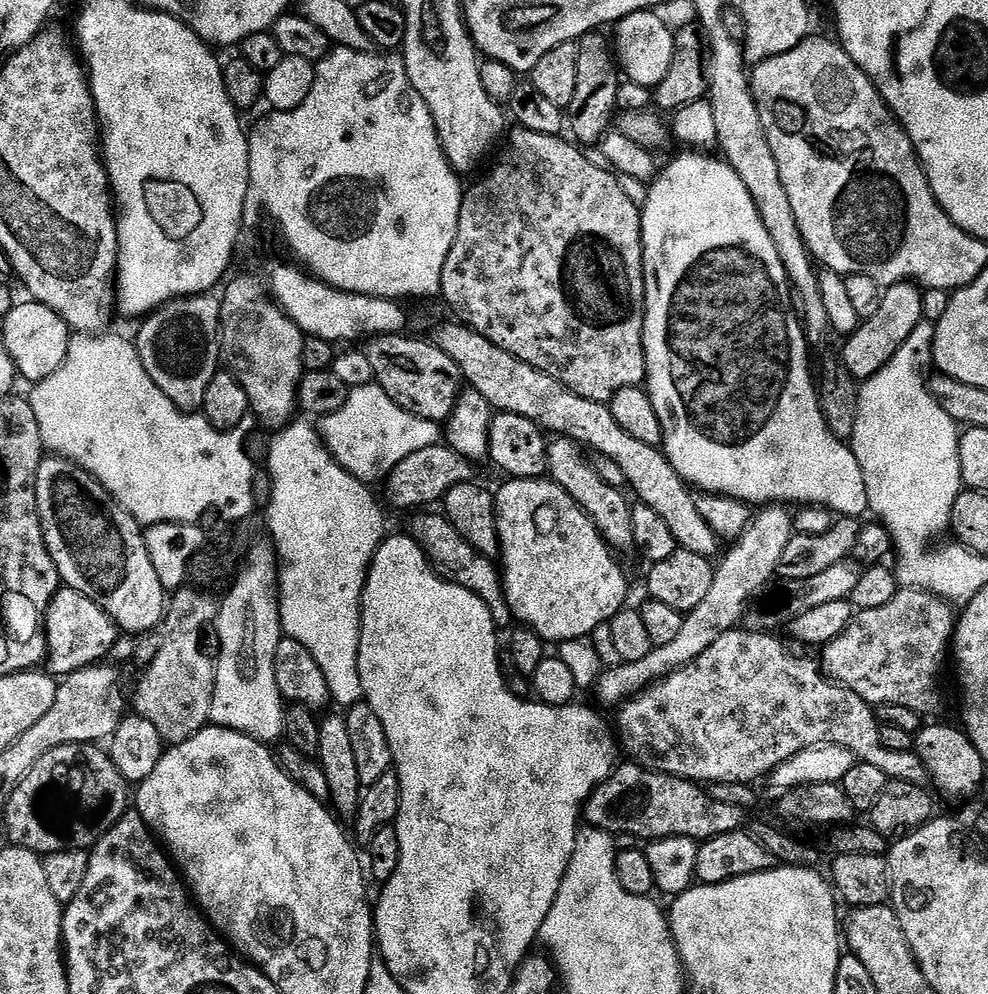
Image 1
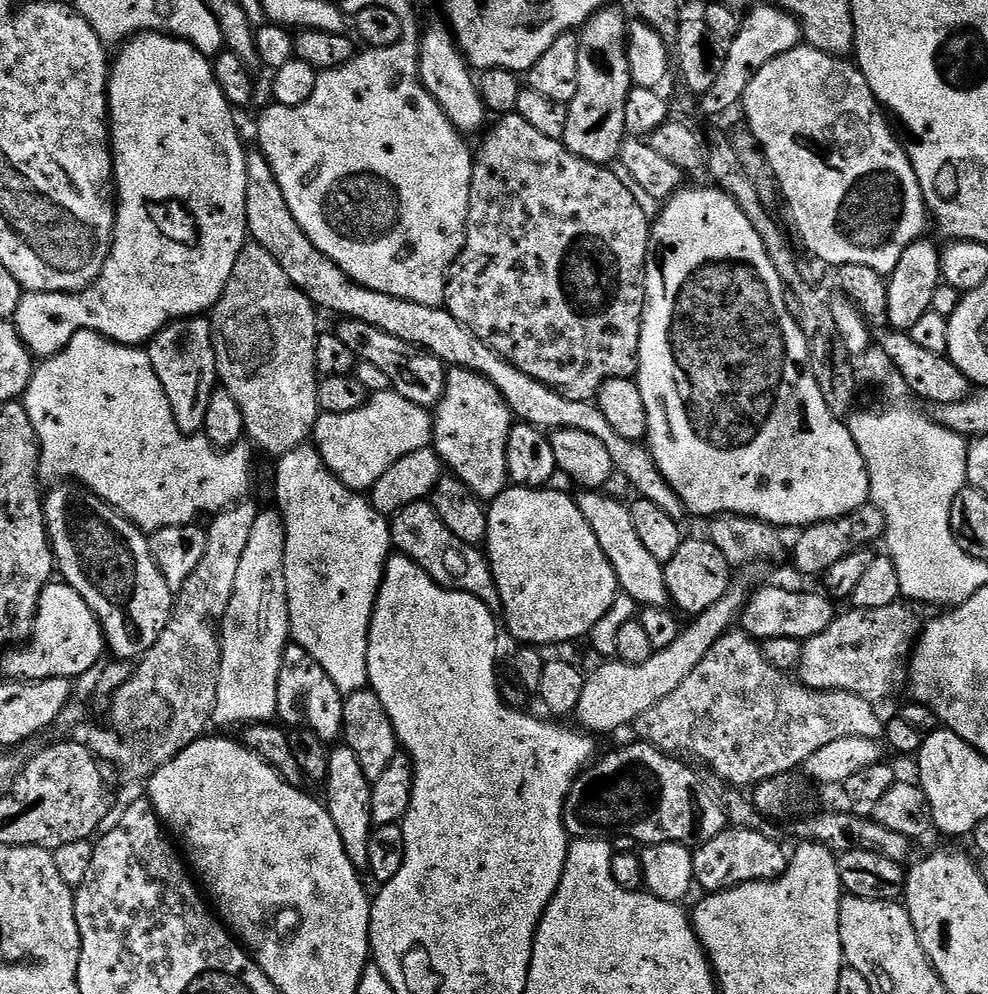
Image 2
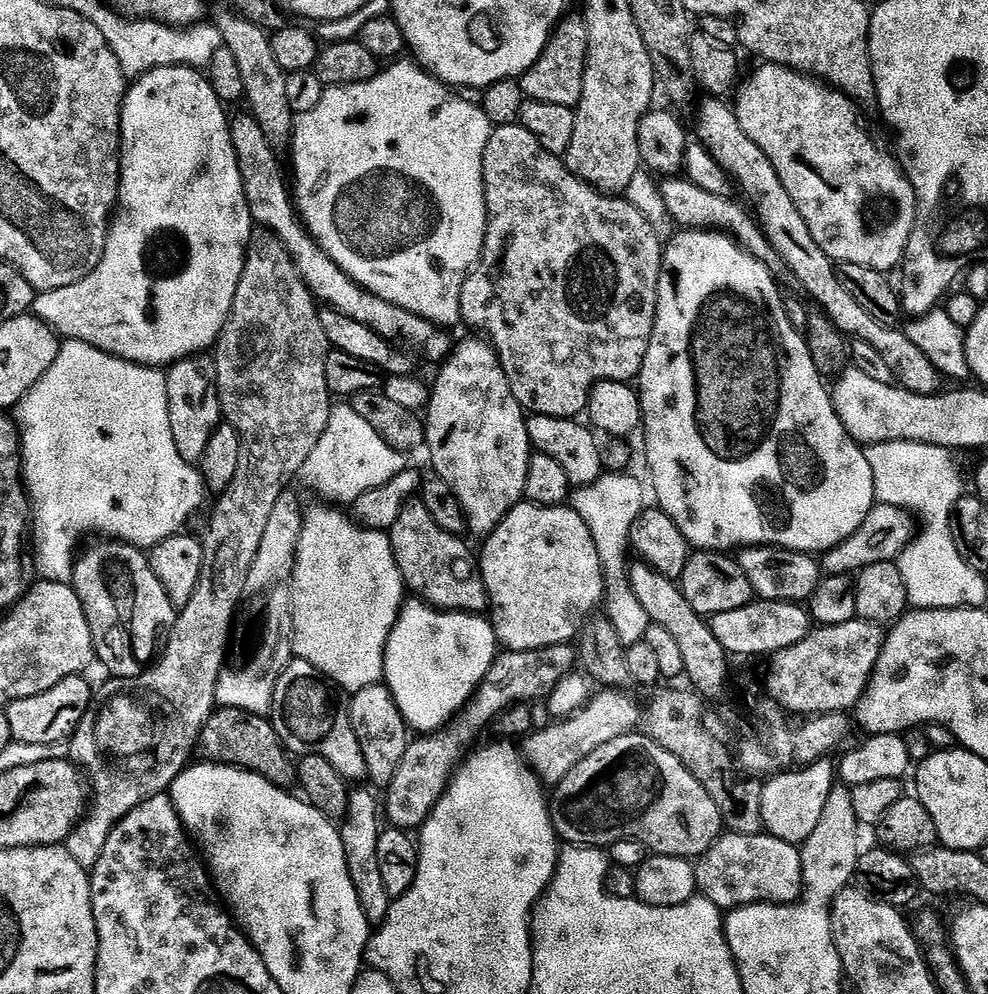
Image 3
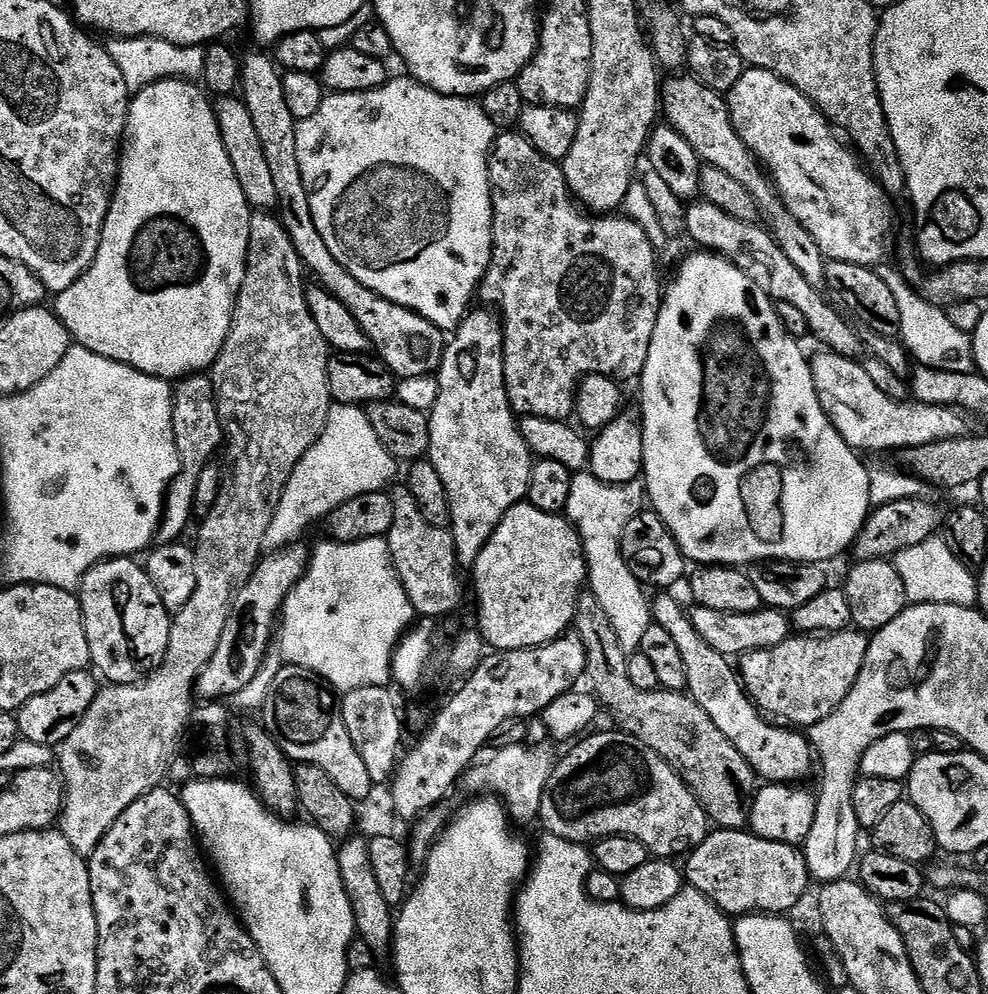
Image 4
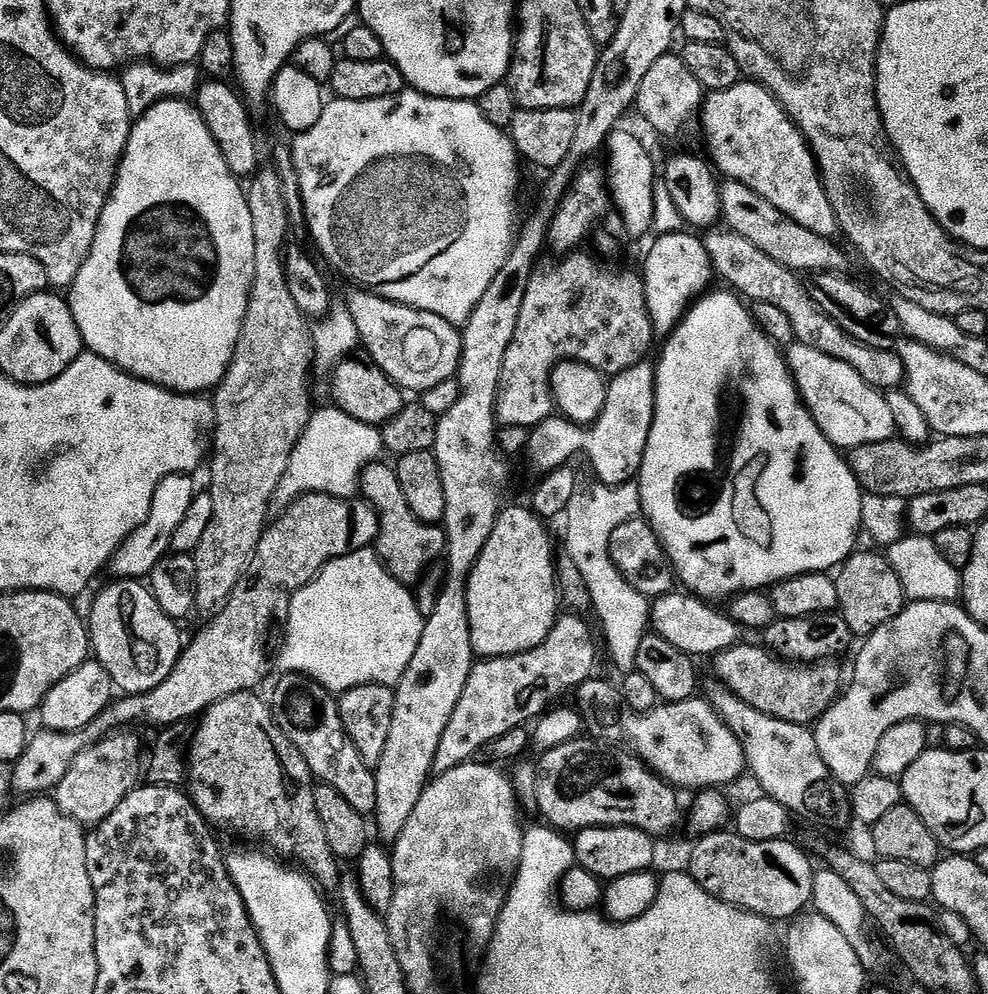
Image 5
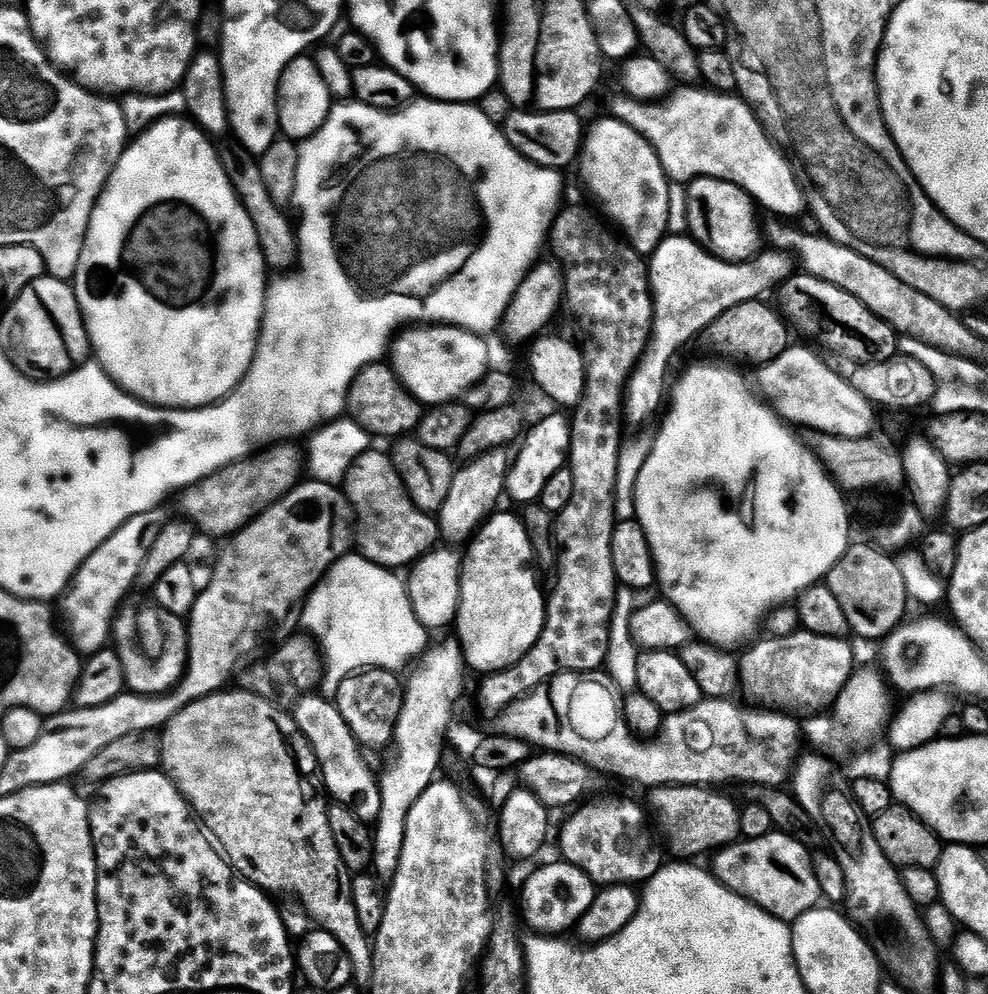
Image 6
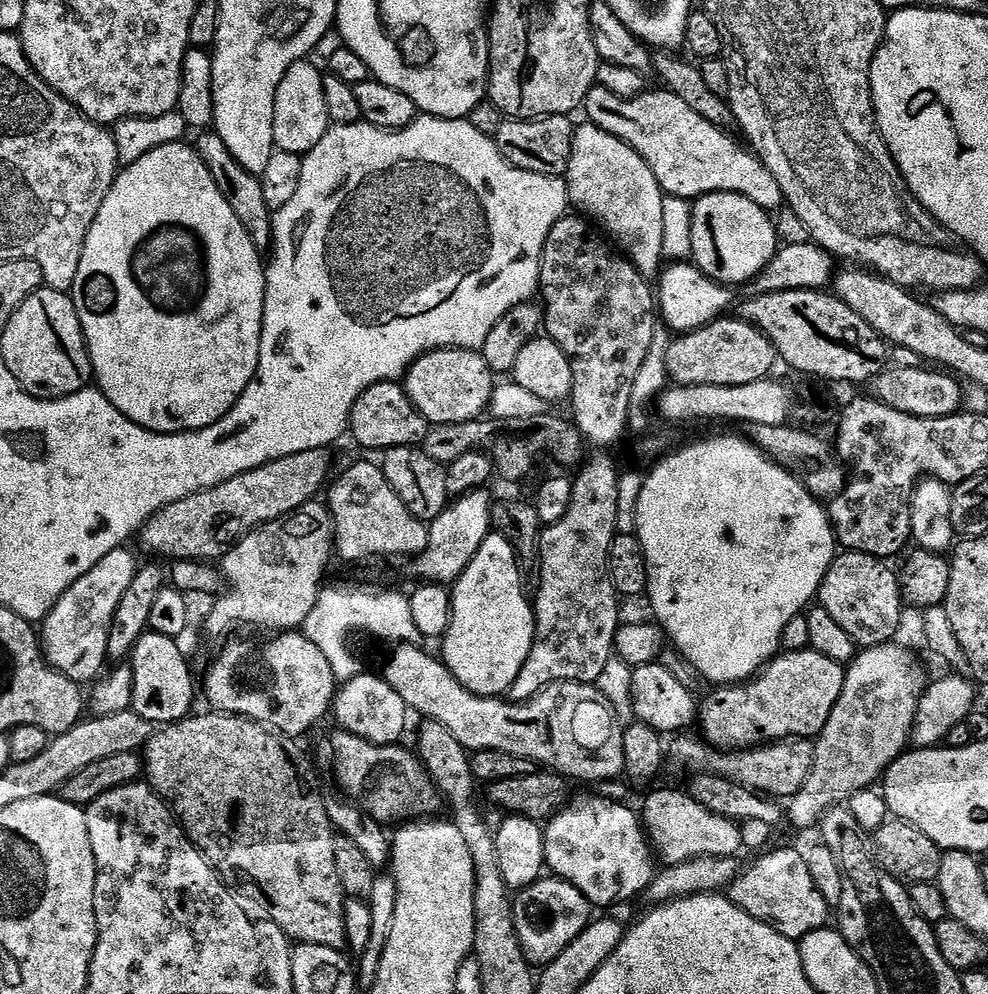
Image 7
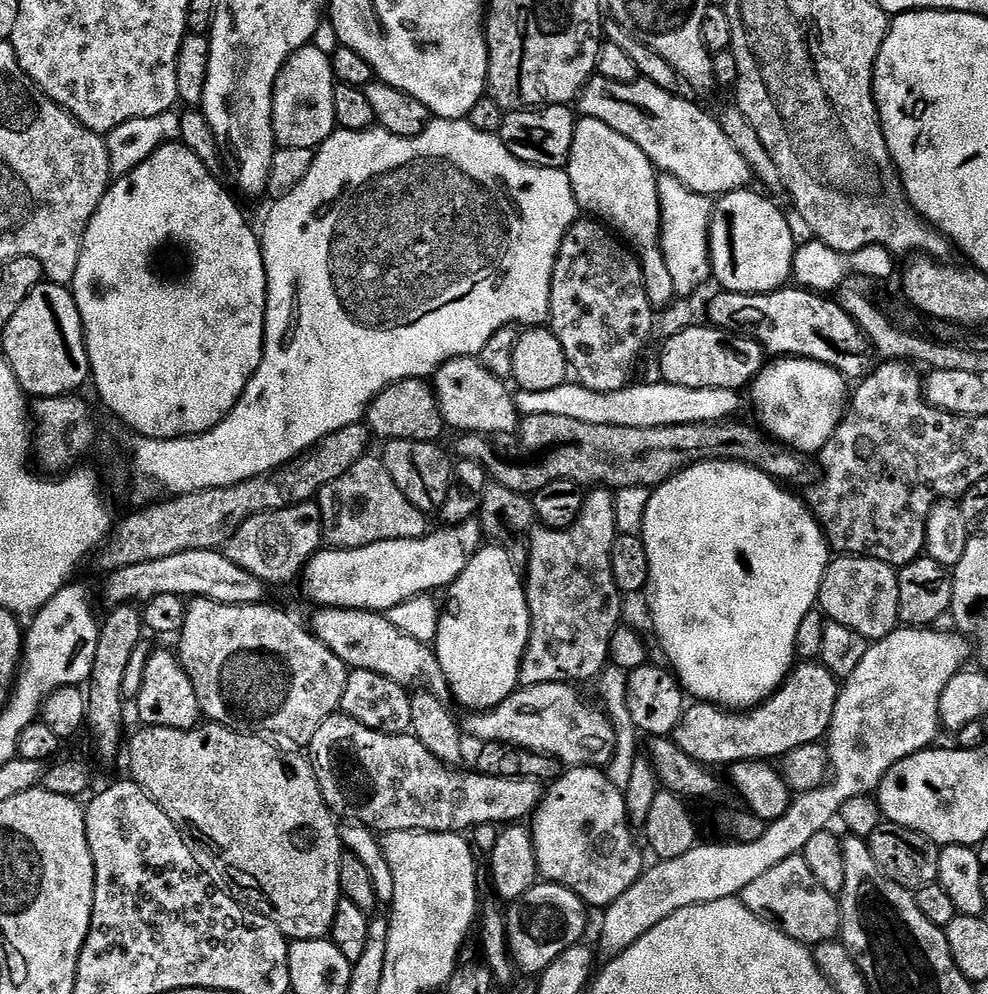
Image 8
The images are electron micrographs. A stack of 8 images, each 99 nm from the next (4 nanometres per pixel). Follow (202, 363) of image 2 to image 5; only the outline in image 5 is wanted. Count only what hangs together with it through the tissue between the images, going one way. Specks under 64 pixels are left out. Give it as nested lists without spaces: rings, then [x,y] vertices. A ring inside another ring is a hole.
[[[172,473],[162,480],[155,488],[151,510],[144,523],[140,524],[115,549],[109,557],[108,568],[116,578],[144,578],[152,572],[154,566],[169,551],[174,530],[182,522],[183,515],[190,508],[190,502],[196,493],[196,486],[189,475]]]

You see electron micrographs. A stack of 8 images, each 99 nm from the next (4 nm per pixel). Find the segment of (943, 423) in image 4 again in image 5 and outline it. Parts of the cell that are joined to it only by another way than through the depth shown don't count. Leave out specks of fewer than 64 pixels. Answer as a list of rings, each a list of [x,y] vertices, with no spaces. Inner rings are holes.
[[[791,343],[785,351],[801,400],[808,407],[824,437],[836,448],[851,450],[864,444],[893,439],[897,430],[890,409],[886,406],[884,392],[872,388],[856,370],[844,362],[813,350],[805,344]]]

